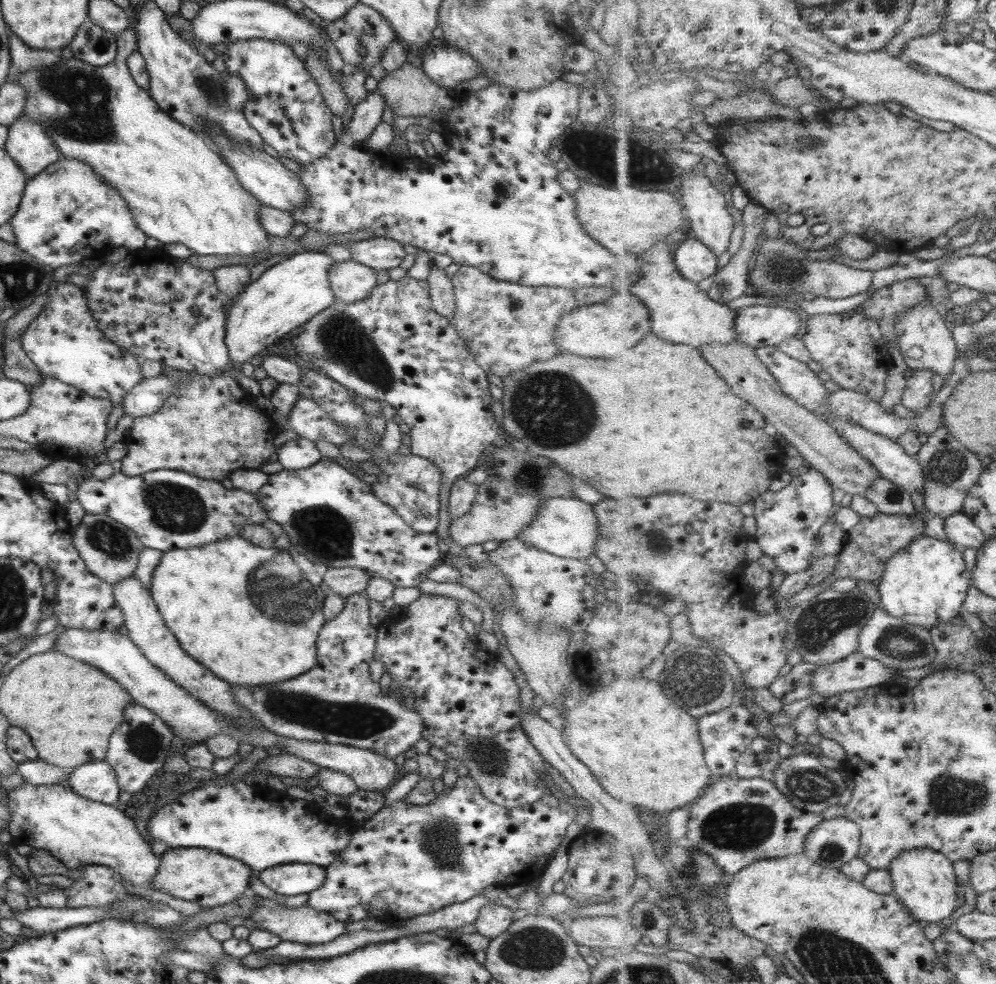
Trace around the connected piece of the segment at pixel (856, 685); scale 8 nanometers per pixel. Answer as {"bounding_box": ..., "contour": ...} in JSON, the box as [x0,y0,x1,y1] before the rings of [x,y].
{"bounding_box":[812,651,896,698],"contour":[[[858,651],[837,663],[817,668],[812,678],[813,691],[827,698],[843,692],[875,687],[894,680],[896,670]]]}

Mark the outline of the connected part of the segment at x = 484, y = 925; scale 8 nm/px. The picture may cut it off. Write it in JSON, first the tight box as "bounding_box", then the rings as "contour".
{"bounding_box":[472,904,513,940],"contour":[[[485,904],[472,922],[477,934],[491,940],[501,934],[512,923],[513,912],[499,904]]]}

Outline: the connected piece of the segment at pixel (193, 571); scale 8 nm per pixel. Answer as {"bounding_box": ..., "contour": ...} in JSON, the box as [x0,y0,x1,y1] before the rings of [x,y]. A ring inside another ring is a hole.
{"bounding_box":[148,536,326,688],"contour":[[[232,536],[183,550],[163,551],[151,573],[148,591],[164,625],[169,628],[186,656],[200,663],[229,686],[261,688],[265,684],[291,680],[316,664],[315,640],[321,625],[326,622],[319,604],[321,592],[325,588],[322,582],[315,586],[308,584],[285,550],[261,548],[240,536]],[[251,570],[253,576],[247,578]],[[255,592],[259,598],[257,608],[261,612],[253,606]]]}

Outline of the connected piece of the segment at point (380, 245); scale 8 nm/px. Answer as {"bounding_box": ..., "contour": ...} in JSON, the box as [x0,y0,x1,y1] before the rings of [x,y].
{"bounding_box":[347,237,406,271],"contour":[[[370,237],[350,243],[347,250],[350,252],[351,260],[377,271],[388,271],[399,266],[406,254],[398,242],[383,237]]]}

